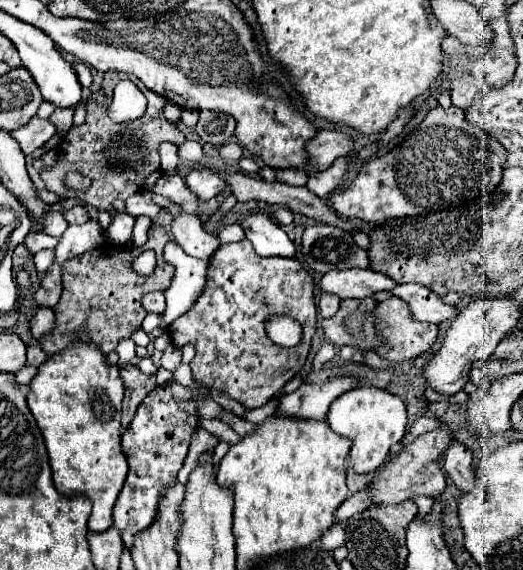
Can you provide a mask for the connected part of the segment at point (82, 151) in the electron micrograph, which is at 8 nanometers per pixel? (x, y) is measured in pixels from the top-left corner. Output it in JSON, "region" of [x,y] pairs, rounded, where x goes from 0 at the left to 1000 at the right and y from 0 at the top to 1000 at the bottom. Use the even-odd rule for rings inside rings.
{"region":[[[212,123],[212,126],[201,130],[201,140],[197,140],[197,158],[201,158],[201,165],[205,165],[201,186],[185,186],[182,179],[170,179],[170,182],[166,182],[166,211],[163,211],[163,218],[151,221],[151,225],[136,225],[136,228],[120,239],[120,246],[117,246],[117,253],[113,253],[109,288],[105,288],[98,298],[78,298],[78,302],[75,302],[75,305],[78,305],[78,316],[86,319],[86,330],[90,330],[94,337],[109,340],[117,351],[147,347],[147,351],[155,351],[159,358],[182,365],[185,372],[216,372],[216,368],[220,368],[220,354],[239,354],[239,351],[243,351],[247,344],[254,344],[258,337],[273,333],[273,330],[277,330],[277,316],[281,316],[293,302],[304,298],[304,291],[308,291],[308,284],[304,284],[304,253],[327,249],[327,253],[342,256],[342,253],[350,253],[350,249],[358,246],[358,242],[354,242],[354,232],[346,232],[335,218],[327,218],[327,214],[319,214],[319,211],[312,207],[312,182],[315,182],[312,168],[289,161],[289,158],[279,154],[262,137],[254,140],[256,146],[273,165],[281,168],[281,193],[277,193],[277,200],[273,200],[266,211],[254,211],[254,214],[243,214],[243,218],[239,218],[239,214],[231,214],[231,218],[216,214],[216,211],[205,204],[205,189],[208,189],[205,182],[208,182],[212,168],[216,168],[220,147],[224,147],[228,140],[239,140],[239,137],[243,137],[243,130],[231,130],[231,126],[220,126],[220,123]],[[136,298],[151,298],[155,305],[163,305],[163,309],[174,312],[178,323],[174,323],[174,330],[170,330],[166,337],[136,337],[136,333],[124,333],[124,330],[120,330],[117,316],[120,316],[120,309],[124,309],[128,302],[136,302]]]}

